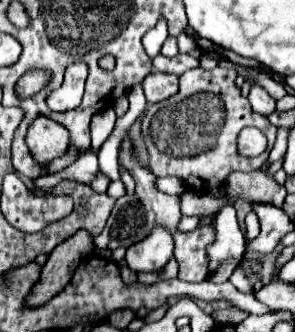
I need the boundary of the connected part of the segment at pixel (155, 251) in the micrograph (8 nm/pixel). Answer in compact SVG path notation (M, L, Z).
M155 226L145 240L129 246L127 266L135 272L157 272L173 256L173 246L173 234L167 228Z

